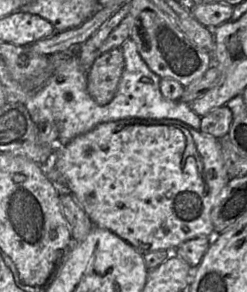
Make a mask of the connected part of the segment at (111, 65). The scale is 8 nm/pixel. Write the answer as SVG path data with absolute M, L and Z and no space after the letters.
M115 48L98 57L88 70L87 90L99 105L106 105L114 98L125 61L121 48Z

